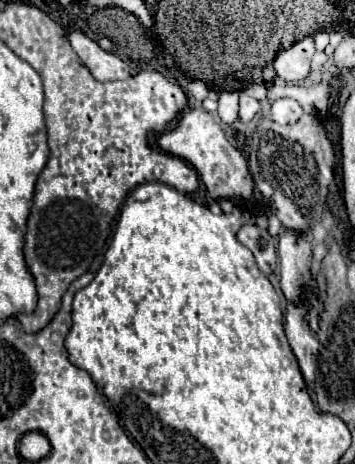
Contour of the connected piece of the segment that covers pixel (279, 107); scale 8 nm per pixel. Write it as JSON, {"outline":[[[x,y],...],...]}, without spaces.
{"outline":[[[281,98],[271,106],[271,118],[279,124],[293,124],[303,116],[303,108],[293,98]]]}

